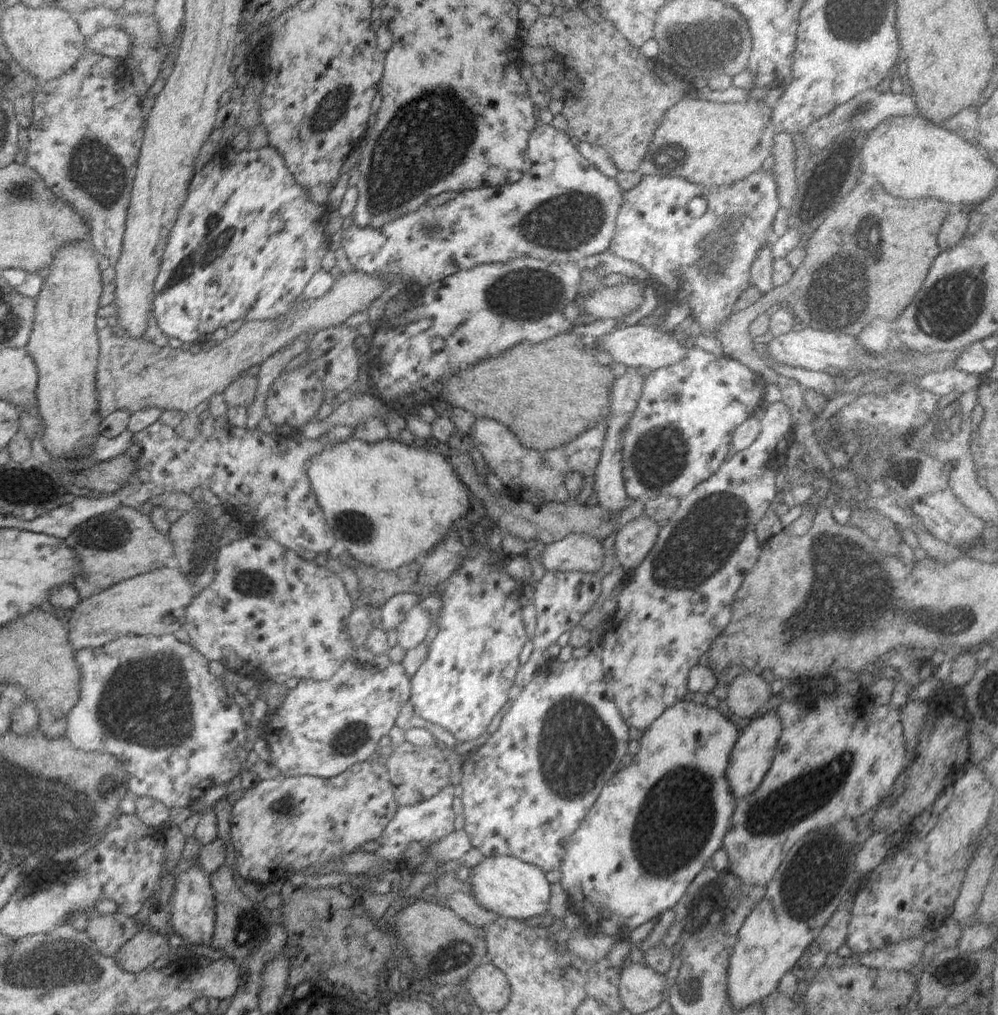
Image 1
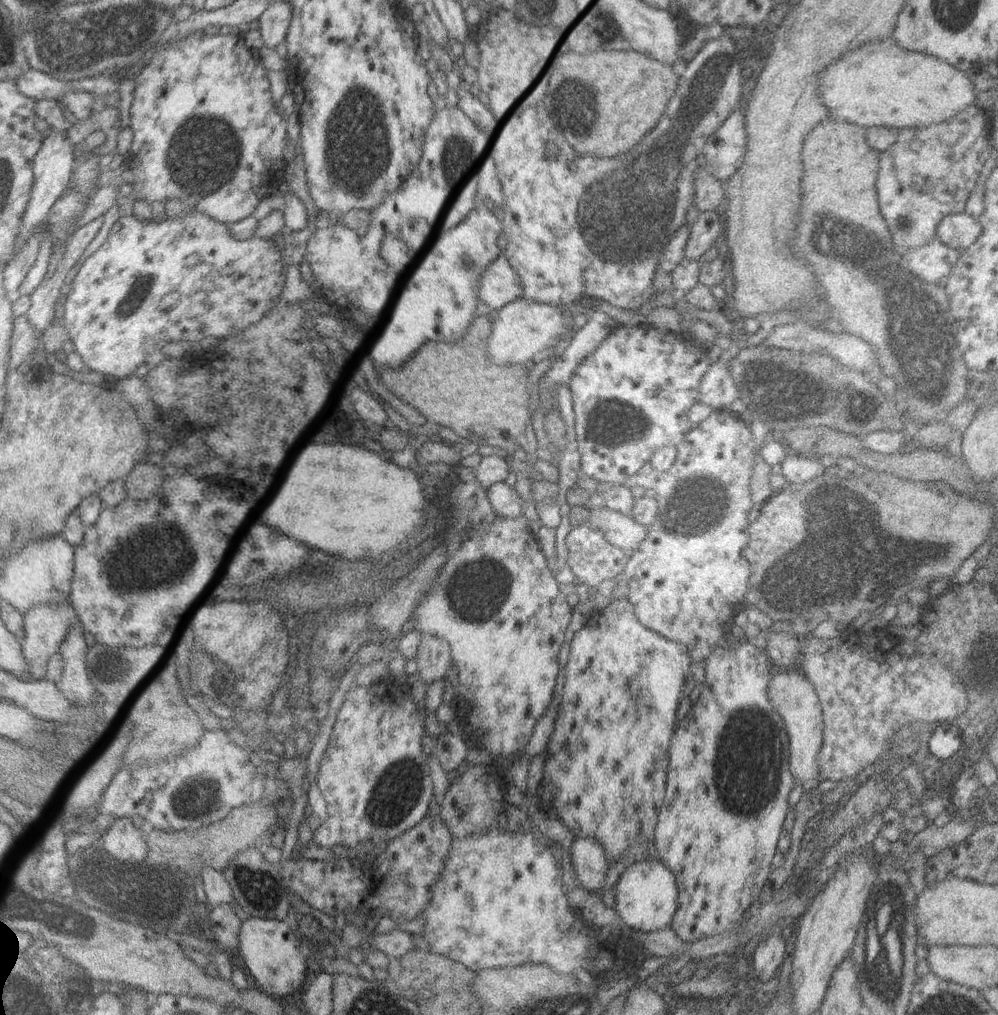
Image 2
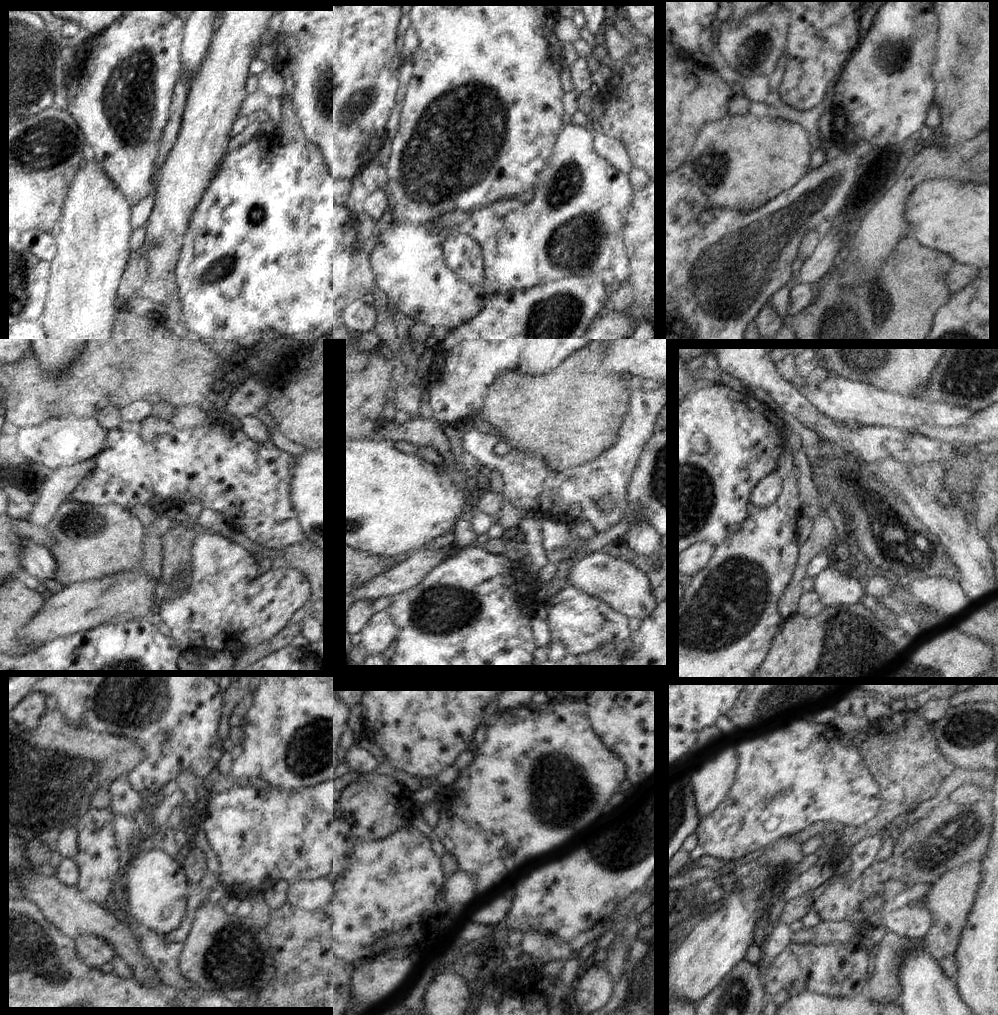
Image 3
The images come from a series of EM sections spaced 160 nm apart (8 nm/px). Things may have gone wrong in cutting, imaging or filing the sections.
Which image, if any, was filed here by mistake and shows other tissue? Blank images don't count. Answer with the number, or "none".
none

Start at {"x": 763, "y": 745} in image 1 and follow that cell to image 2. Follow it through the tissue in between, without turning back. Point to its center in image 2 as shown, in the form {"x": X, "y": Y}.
{"x": 796, "y": 700}

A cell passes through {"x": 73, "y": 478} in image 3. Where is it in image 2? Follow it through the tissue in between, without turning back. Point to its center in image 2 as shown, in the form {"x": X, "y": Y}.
{"x": 78, "y": 686}

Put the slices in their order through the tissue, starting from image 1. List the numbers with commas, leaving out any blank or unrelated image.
1, 3, 2

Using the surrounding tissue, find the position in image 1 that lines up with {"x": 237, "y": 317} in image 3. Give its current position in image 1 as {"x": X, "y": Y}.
{"x": 201, "y": 312}

